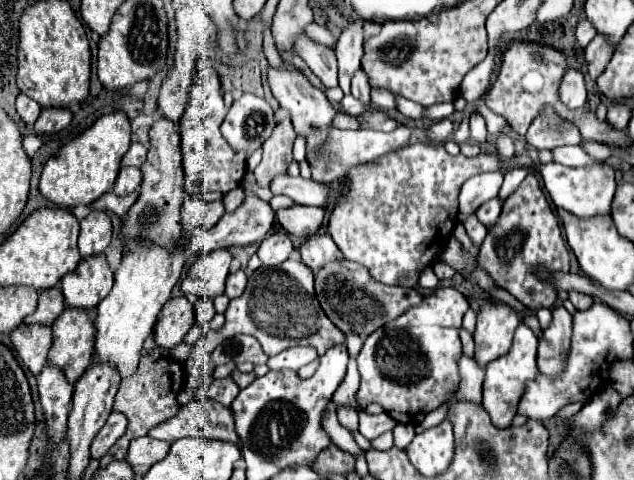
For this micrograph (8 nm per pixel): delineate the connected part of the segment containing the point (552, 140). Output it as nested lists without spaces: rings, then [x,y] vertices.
[[[544,109],[530,125],[526,141],[536,149],[554,149],[562,145],[578,145],[582,137],[574,125],[560,119],[552,109]]]

